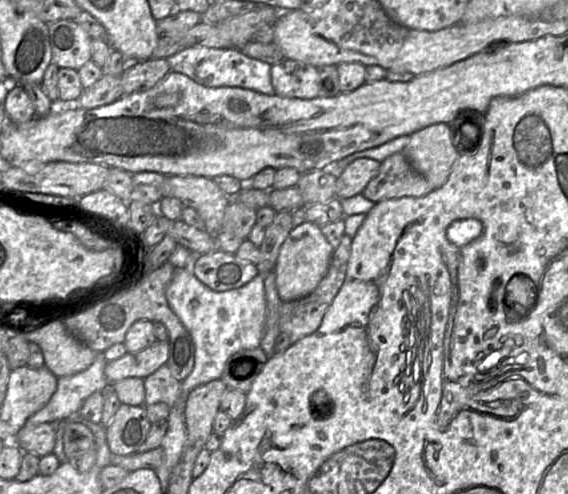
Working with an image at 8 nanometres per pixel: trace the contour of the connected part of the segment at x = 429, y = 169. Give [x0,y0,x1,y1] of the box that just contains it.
[402,123,459,190]

